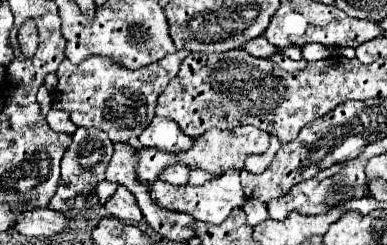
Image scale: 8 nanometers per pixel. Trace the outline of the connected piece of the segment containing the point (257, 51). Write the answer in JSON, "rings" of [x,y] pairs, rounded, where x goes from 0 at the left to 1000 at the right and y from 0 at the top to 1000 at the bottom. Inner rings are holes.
{"rings":[[[661,151],[656,167],[641,167],[641,176],[630,184],[630,208],[646,216],[651,233],[698,233],[698,224],[713,216],[713,192],[698,184],[698,176],[687,167],[687,151]]]}

